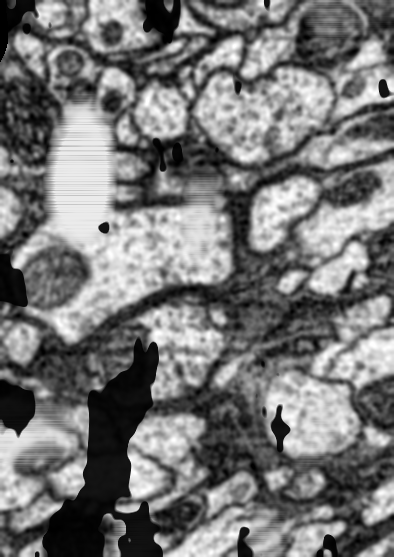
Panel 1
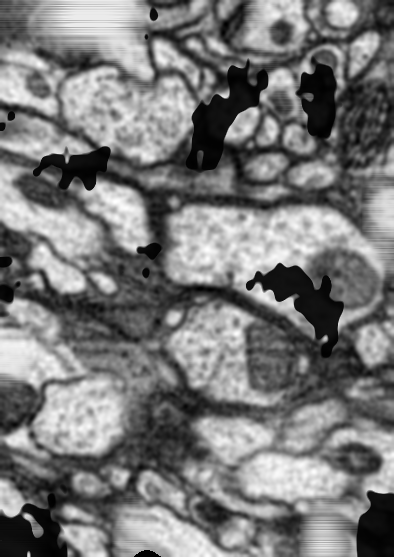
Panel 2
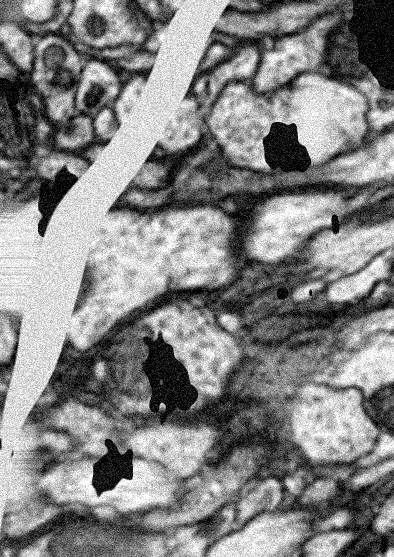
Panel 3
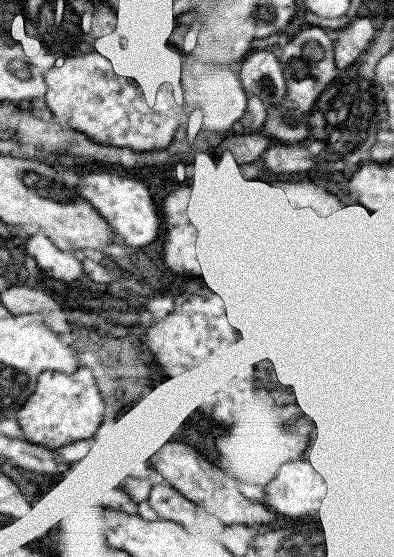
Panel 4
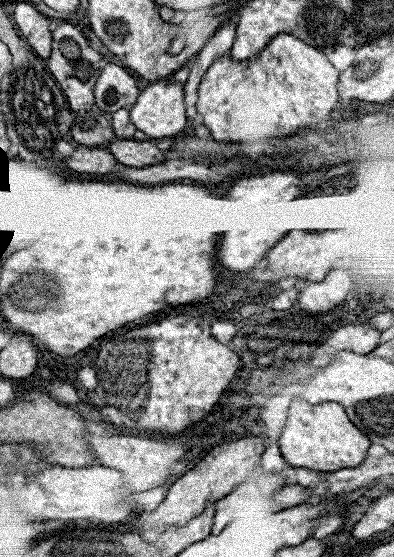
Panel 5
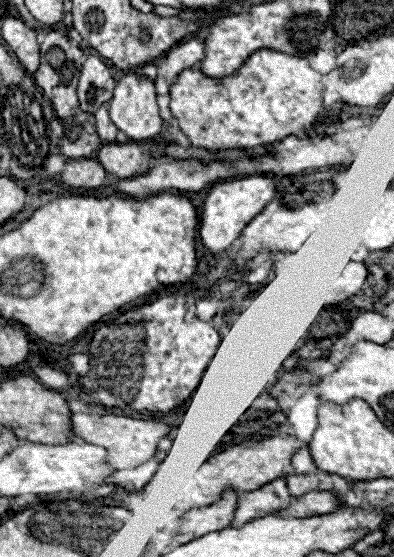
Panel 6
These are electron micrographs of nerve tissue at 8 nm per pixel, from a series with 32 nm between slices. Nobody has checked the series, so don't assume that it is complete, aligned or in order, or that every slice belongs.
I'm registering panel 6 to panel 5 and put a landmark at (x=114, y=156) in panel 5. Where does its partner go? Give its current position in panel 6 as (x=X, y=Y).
(x=102, y=166)

